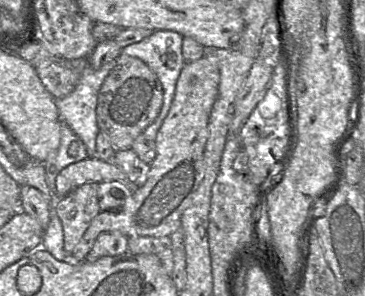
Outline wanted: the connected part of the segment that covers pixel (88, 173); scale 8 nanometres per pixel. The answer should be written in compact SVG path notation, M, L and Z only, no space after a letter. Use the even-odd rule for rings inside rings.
M88 157L62 169L56 177L55 187L57 195L64 197L85 183L110 181L121 182L127 187L132 183L114 162Z

